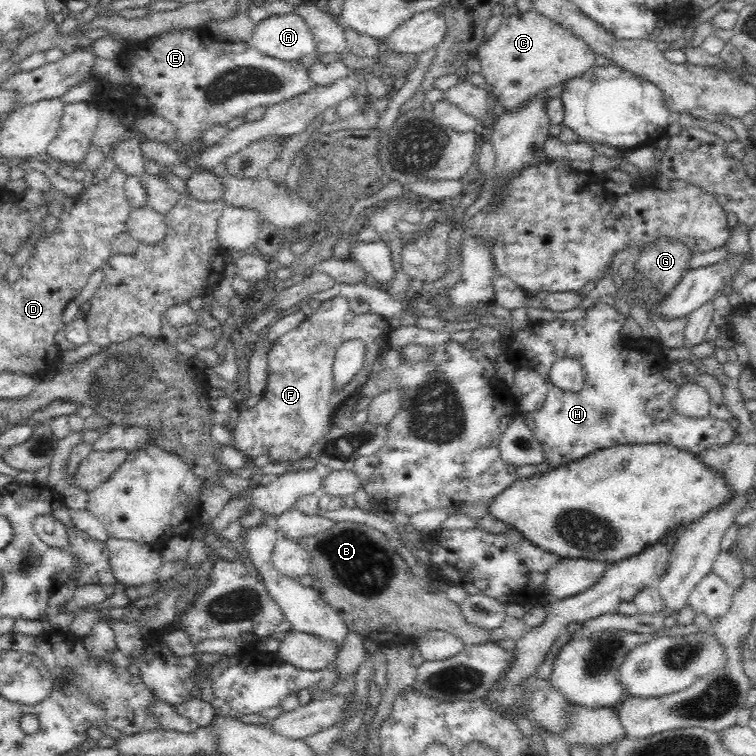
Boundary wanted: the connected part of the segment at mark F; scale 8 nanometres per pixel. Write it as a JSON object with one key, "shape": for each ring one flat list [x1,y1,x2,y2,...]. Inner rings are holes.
{"shape":[[336,296,325,301,319,302,318,308,312,316,306,317,300,322,298,328,290,330,284,334,278,342,272,345,268,353,268,376,267,385,263,395,252,406,247,409,238,404,233,415,232,447,237,451,248,455,250,458,265,454,274,463,295,463,298,458,310,452,312,444,318,442,322,436,330,432,332,416,336,408,360,386,366,382,366,374,373,370,375,361,380,360,380,350,388,344,392,325,386,322,385,318,379,314,356,314,350,309,348,299,344,296],[348,340,360,340,364,343,364,358,360,370,346,382,342,388,333,386,333,362,335,354,342,344]]}

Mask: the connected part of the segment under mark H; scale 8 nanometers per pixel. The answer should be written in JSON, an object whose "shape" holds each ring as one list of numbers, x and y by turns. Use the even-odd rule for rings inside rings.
{"shape":[[605,300,588,308,584,320,538,321,522,330,516,330,507,340,507,358,518,367,535,370,547,382,544,404,538,410,526,413,525,421,532,434,540,441,550,468,581,459,598,449,621,444,666,444,689,453,701,454,716,444,726,444,737,438,734,427,727,420,714,416,682,415,670,407,670,400,674,398,679,387,672,379,666,380,662,377,662,370,669,364,669,361,664,359,663,346,646,337,634,339,623,336,621,330,624,321,621,310,616,309,610,300],[561,358,575,358,580,362,584,371,585,387,579,393,565,393,551,383,551,365]]}

